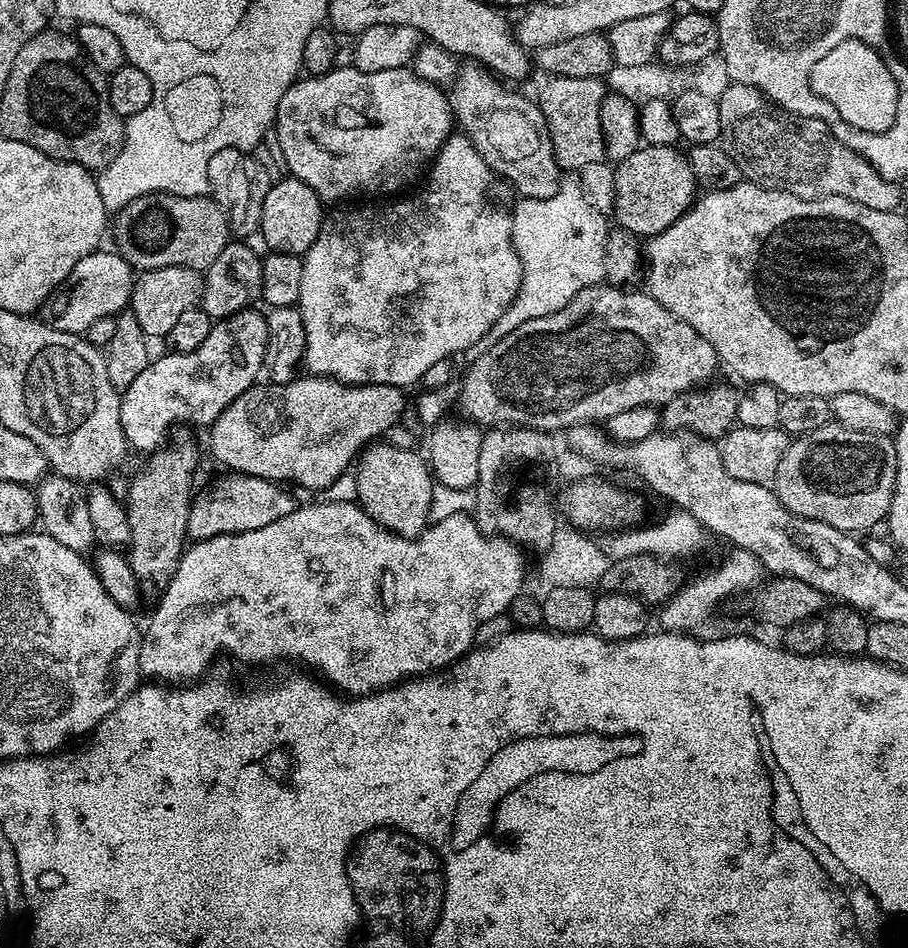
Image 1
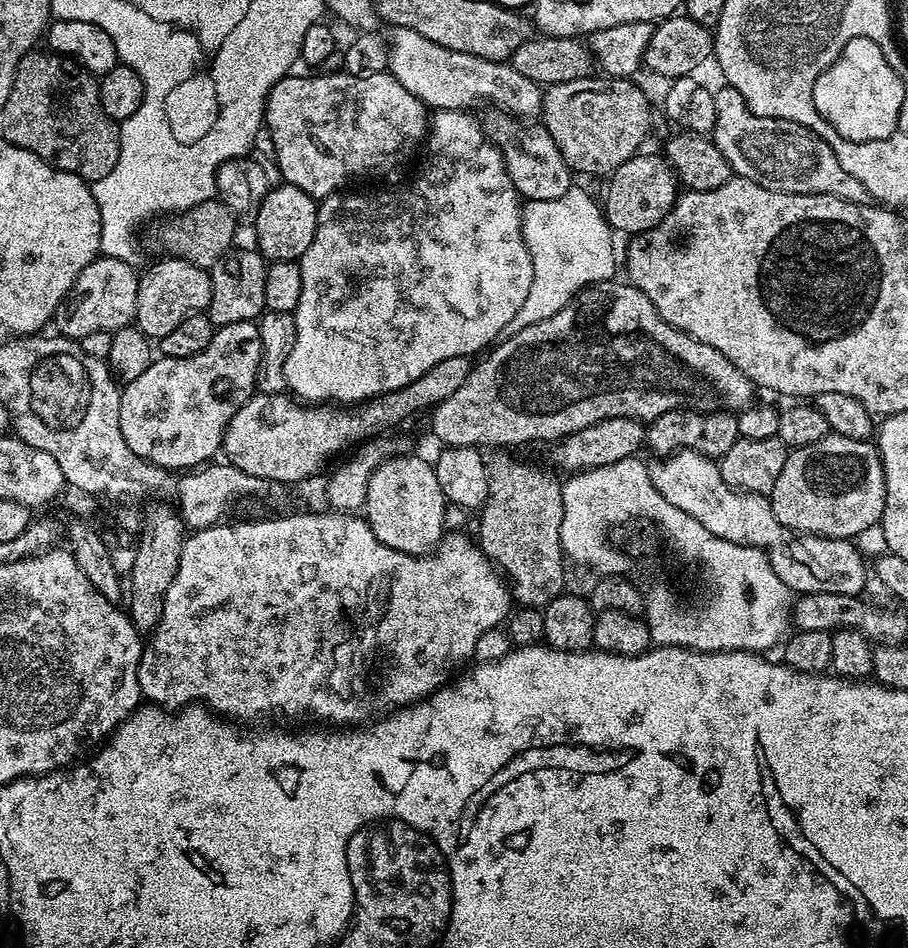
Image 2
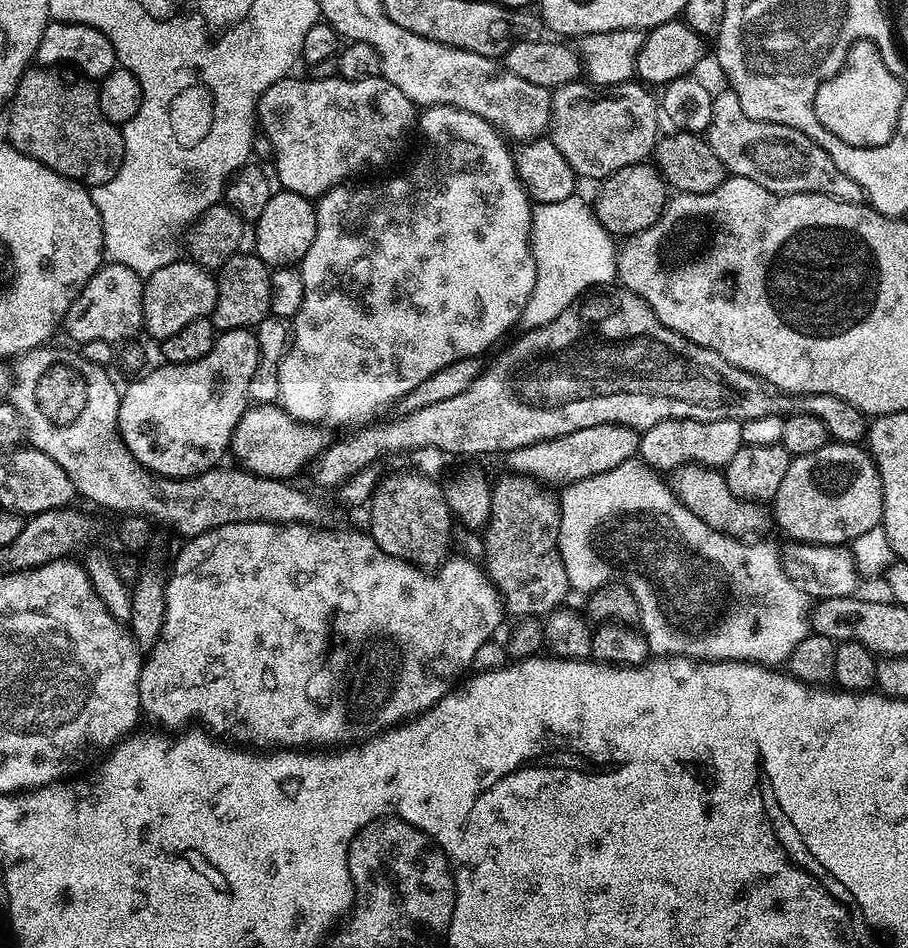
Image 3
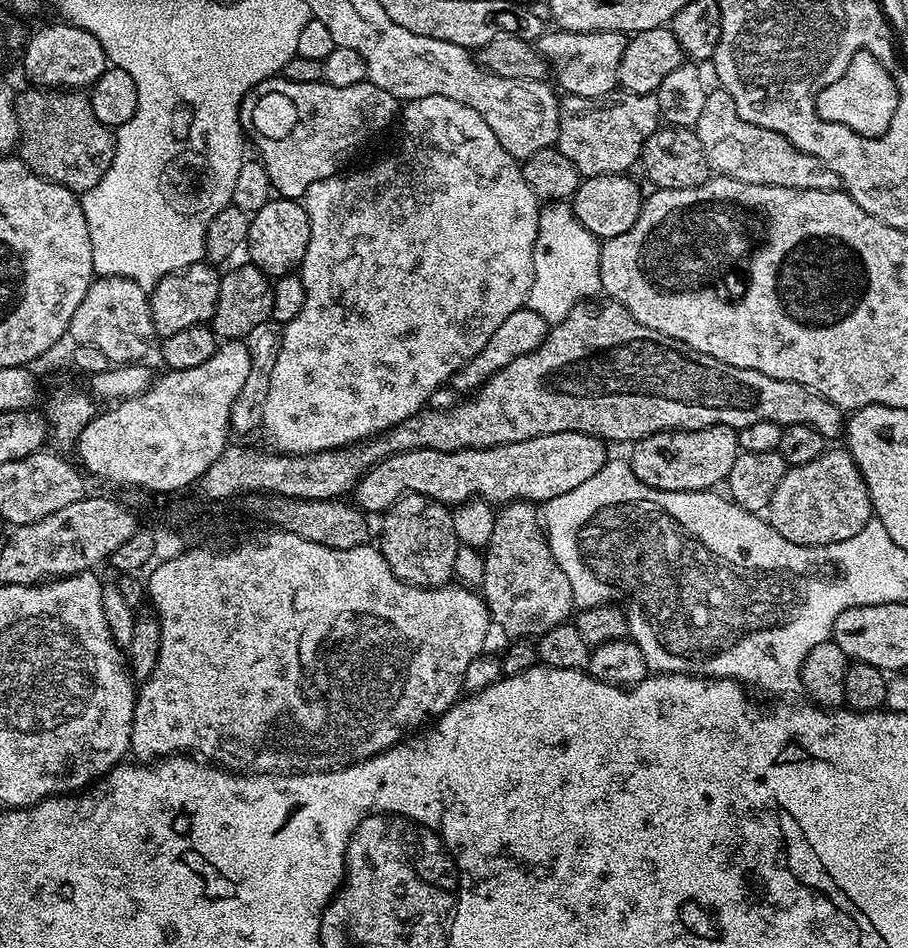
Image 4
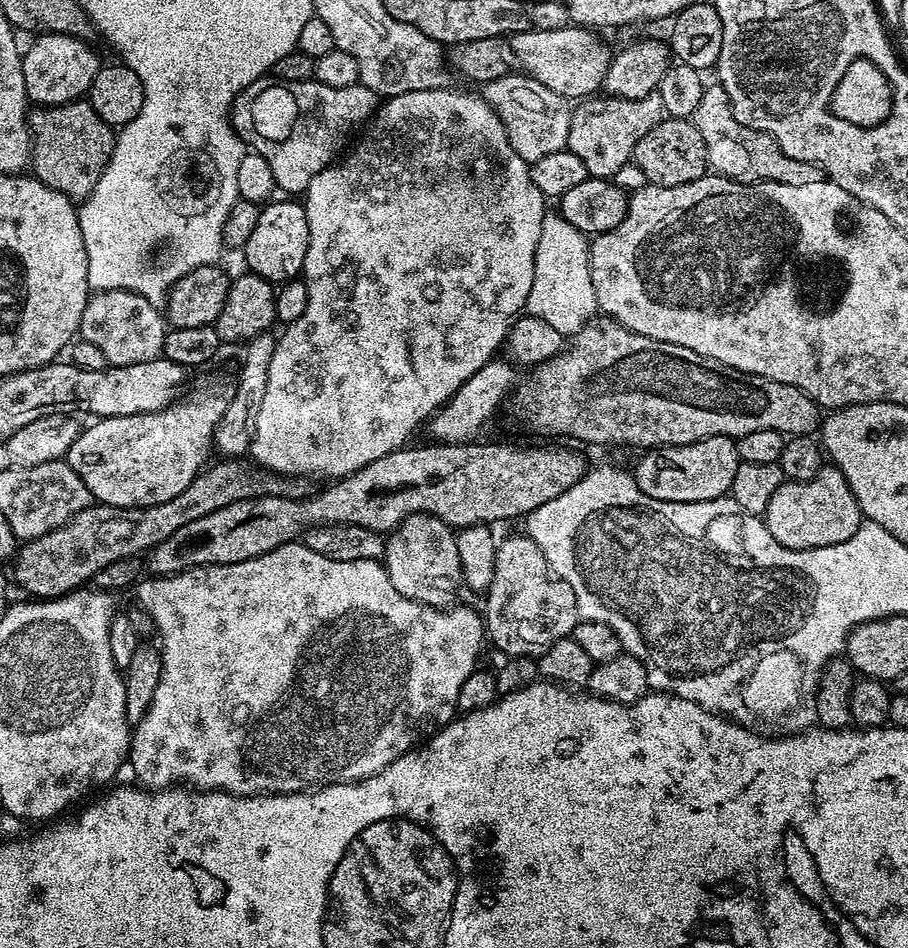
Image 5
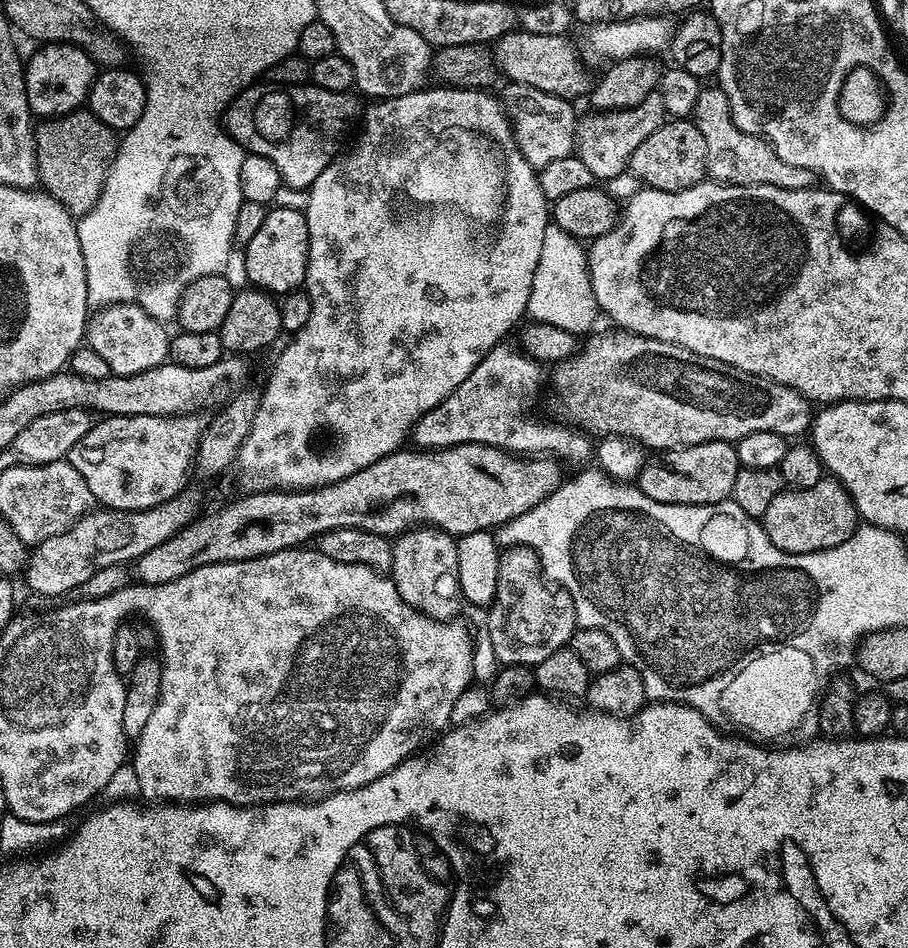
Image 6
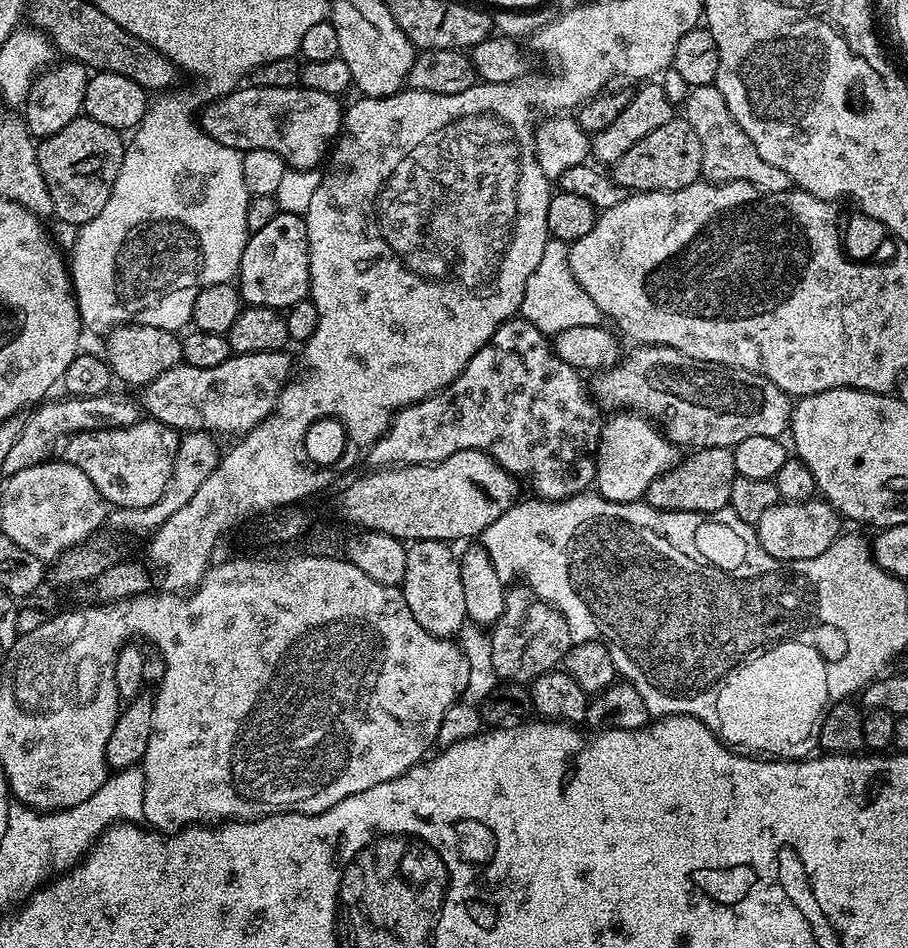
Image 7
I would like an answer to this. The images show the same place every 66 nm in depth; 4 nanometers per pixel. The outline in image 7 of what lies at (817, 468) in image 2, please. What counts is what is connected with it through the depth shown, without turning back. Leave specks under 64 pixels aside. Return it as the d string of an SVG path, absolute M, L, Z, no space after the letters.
M813 498L802 502L781 502L770 506L762 518L754 525L758 542L770 558L779 560L805 560L818 558L841 535L841 517L835 508L823 498Z

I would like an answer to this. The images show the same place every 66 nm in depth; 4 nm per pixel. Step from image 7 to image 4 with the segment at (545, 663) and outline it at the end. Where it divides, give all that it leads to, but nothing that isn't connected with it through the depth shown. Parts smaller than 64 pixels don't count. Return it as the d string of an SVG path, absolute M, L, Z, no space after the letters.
M513 500L496 512L494 534L490 534L490 542L483 549L484 556L484 588L482 595L484 605L493 625L496 624L508 635L508 638L539 638L554 626L565 623L573 615L572 587L570 578L562 574L558 562L548 545L548 538L542 523L541 513L535 503L526 500Z

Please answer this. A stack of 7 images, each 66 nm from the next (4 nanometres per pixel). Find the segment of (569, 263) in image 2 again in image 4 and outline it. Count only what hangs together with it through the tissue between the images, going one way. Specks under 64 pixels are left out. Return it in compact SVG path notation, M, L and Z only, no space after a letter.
M548 202L540 209L538 238L534 242L534 286L530 286L527 307L542 314L548 325L562 322L574 306L601 291L600 245L574 214L571 203Z

